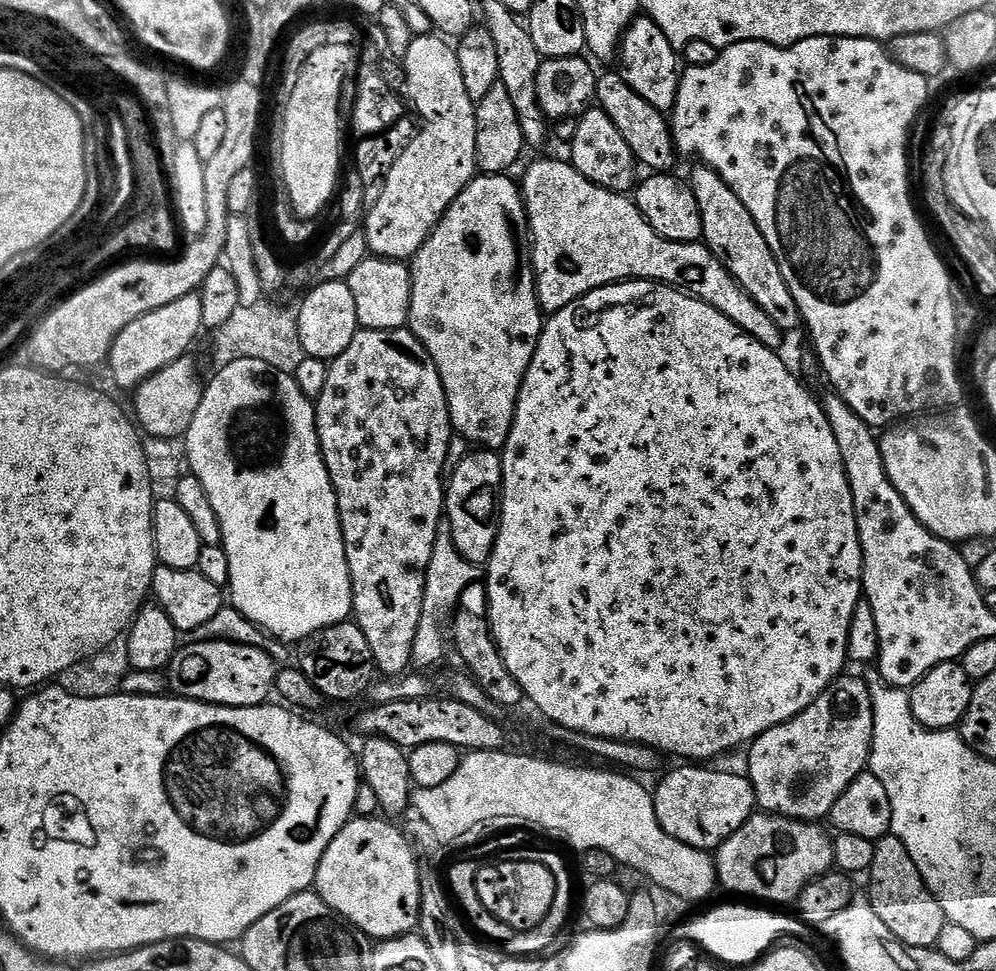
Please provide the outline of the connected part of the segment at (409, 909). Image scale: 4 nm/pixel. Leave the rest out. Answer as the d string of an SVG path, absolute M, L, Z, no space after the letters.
M353 818L345 824L344 829L341 830L334 838L334 842L330 842L330 846L322 854L322 862L316 871L316 882L314 891L316 895L321 896L326 902L326 906L330 906L330 910L334 910L341 920L347 922L353 929L365 932L368 936L373 936L373 941L379 942L381 940L389 940L395 936L407 936L417 927L420 918L420 906L422 897L420 897L420 868L416 865L417 853L414 851L413 845L410 843L409 837L398 827L395 828L393 821L388 818L384 820L359 820Z

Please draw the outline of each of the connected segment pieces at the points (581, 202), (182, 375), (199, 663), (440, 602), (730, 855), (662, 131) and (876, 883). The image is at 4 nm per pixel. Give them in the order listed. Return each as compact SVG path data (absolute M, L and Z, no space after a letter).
M567 159L536 160L524 172L522 180L524 210L528 214L530 233L530 259L536 277L536 296L540 307L551 314L570 306L579 296L585 296L596 288L607 284L618 284L621 280L655 280L658 284L671 284L714 306L734 326L753 336L762 346L776 350L786 338L785 333L770 320L761 306L744 292L739 282L724 268L703 242L683 244L662 238L650 226L650 222L638 210L635 199L611 192L590 182Z
M184 355L174 362L170 362L164 369L158 370L146 378L135 389L136 412L135 419L139 427L148 436L162 438L180 438L187 435L189 426L194 420L198 406L201 405L204 384L198 376L198 366L191 359L191 355Z
M211 640L177 647L166 669L166 684L177 697L186 700L201 700L203 704L220 704L224 708L257 708L273 695L277 671L278 664L274 657L254 646Z
M447 530L437 532L424 579L422 614L418 630L414 634L412 664L417 669L428 670L426 668L434 667L448 650L450 652L450 625L459 606L459 599L462 598L462 592L471 583L479 581L481 576L481 569L475 564L466 562L466 558L458 552L458 546L454 546L452 533Z
M775 814L752 815L715 853L719 883L723 887L725 884L732 892L741 892L744 896L757 896L760 900L773 900L776 904L791 905L815 876L823 876L824 873L833 871L833 837L827 836L820 827L816 822L791 820Z
M615 71L597 75L596 77L596 98L595 103L610 118L610 122L614 122L614 126L618 126L618 134L622 134L622 138L626 138L626 146L630 146L630 150L634 154L637 165L644 164L656 174L668 174L673 171L676 160L678 161L678 153L676 150L676 141L672 139L672 130L670 120L665 113L660 112L654 106L650 106L650 102L646 102L646 98L642 98L638 94L634 94L634 90L630 90L630 86L626 86L626 82Z
M889 834L875 841L874 862L868 875L866 895L875 914L889 927L890 932L908 948L933 949L947 923L945 912L926 886L909 851L898 837Z

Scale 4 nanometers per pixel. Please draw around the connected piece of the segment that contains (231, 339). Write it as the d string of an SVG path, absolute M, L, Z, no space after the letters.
M268 302L234 310L230 322L218 329L218 336L220 338L216 344L216 360L220 368L230 366L230 362L239 360L257 360L280 368L283 372L295 373L305 358L295 315L291 311L283 312Z

